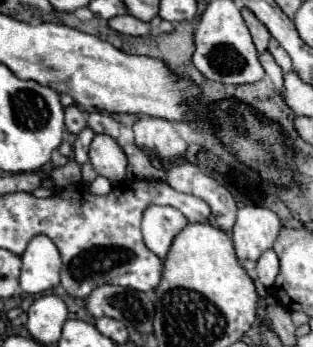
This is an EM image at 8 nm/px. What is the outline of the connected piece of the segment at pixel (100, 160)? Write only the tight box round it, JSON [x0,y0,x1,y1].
[90,134,128,184]

